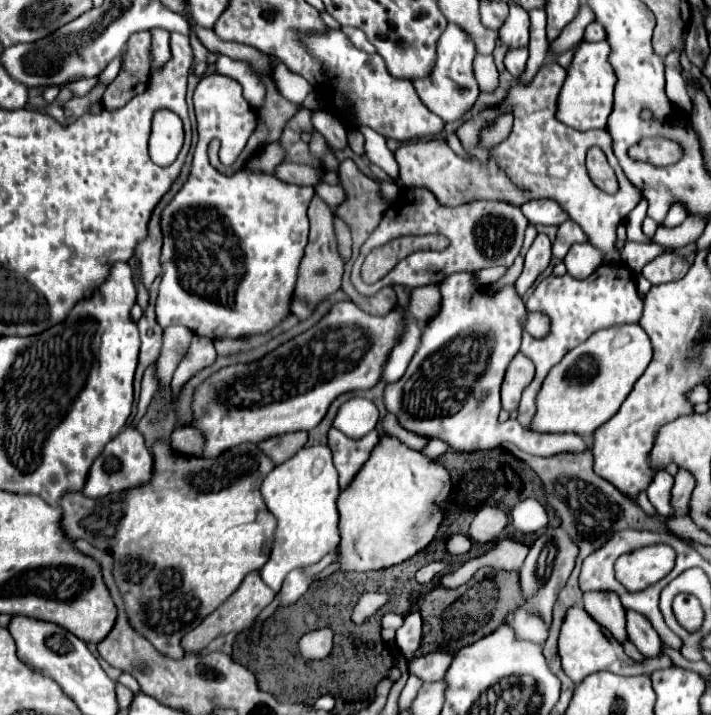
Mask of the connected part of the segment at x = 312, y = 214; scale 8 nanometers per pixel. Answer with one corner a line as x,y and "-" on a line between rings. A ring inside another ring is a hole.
315,196
309,206
309,222
311,222
309,244
307,244
305,256
299,264
297,286
295,286
293,302
291,302
291,312
299,320
305,320
313,312
317,302
321,302
325,296
333,294
341,286
341,276
343,276
343,266
345,266
343,260
349,260
349,256
351,256
351,234
349,234
349,228
345,226
345,222
341,222
339,218
335,218
335,226
337,226
337,234
335,234
333,218
335,216
333,216
333,210
329,208
329,204
323,202
319,196
-
337,238
339,238
339,246
337,246

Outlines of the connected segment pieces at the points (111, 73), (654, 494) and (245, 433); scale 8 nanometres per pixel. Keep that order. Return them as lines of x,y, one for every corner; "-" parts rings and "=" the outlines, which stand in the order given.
113,60
113,62
109,62
109,66
97,76
97,80
99,80
99,84
111,84
115,78
117,78
117,74
119,74
119,66
121,66
121,60
=
665,470
655,472
647,494
649,494
649,502
655,506
655,510
663,516
671,516
671,506
669,506
669,498
671,498
671,488
673,488
673,476
669,476
=
343,300
331,306
331,310
307,332
291,338
279,348
265,354
261,360
225,366
205,378
193,394
191,426
199,430
205,438
199,458
217,458
225,450
239,446
241,442
259,444
273,434
287,434
297,430
313,430
325,416
329,404
343,392
367,390
381,378
381,366
395,346
403,328
403,310
391,310
387,316
371,316
359,310
351,300

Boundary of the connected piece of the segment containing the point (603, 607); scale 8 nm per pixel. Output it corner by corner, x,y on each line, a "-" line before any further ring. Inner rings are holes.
589,590
589,594
583,596
583,606
619,642
623,642
627,638
627,632
625,632
625,610
621,606
621,600
615,594
605,594
603,590
597,590
597,592

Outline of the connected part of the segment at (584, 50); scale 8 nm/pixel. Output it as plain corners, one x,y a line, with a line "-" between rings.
581,42
573,54
571,64
567,66
567,78
557,98
557,120
575,130
605,128
607,118
613,108
613,86
615,74
607,62
609,44
607,42

